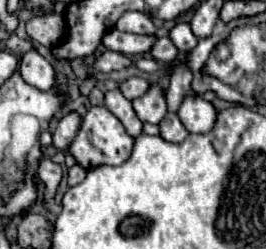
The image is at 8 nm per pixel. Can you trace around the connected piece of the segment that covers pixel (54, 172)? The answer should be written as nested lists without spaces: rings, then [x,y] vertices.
[[[43,158],[43,160],[41,160],[41,166],[39,166],[39,180],[41,180],[41,182],[45,184],[45,188],[47,188],[45,198],[47,198],[49,202],[53,200],[55,190],[57,190],[57,186],[59,186],[61,178],[63,178],[61,166],[55,164],[55,162],[51,162],[49,158]]]

